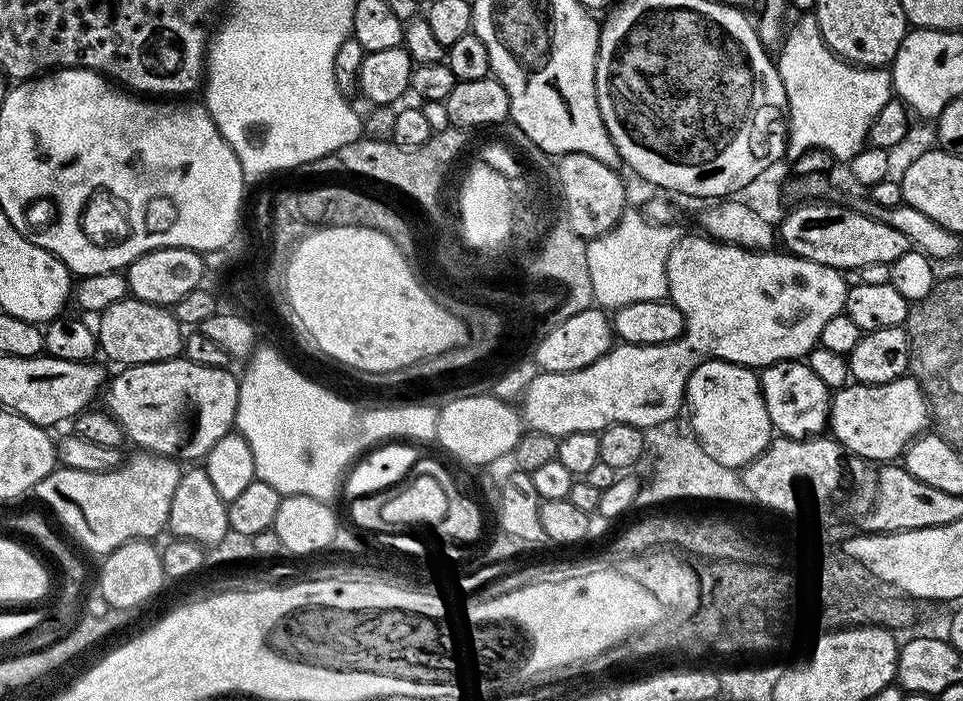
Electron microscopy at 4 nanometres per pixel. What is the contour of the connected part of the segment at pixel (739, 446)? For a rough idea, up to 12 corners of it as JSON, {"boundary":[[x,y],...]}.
{"boundary":[[704,360],[686,408],[702,450],[743,469],[774,429],[759,379]]}

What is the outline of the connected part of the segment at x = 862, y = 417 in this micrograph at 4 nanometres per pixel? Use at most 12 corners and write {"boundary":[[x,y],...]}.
{"boundary":[[911,379],[849,383],[830,432],[864,462],[895,461],[925,431]]}

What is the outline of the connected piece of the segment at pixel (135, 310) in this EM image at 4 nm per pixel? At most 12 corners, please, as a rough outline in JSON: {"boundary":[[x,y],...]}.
{"boundary":[[129,294],[99,313],[99,351],[120,366],[181,355],[171,307]]}

